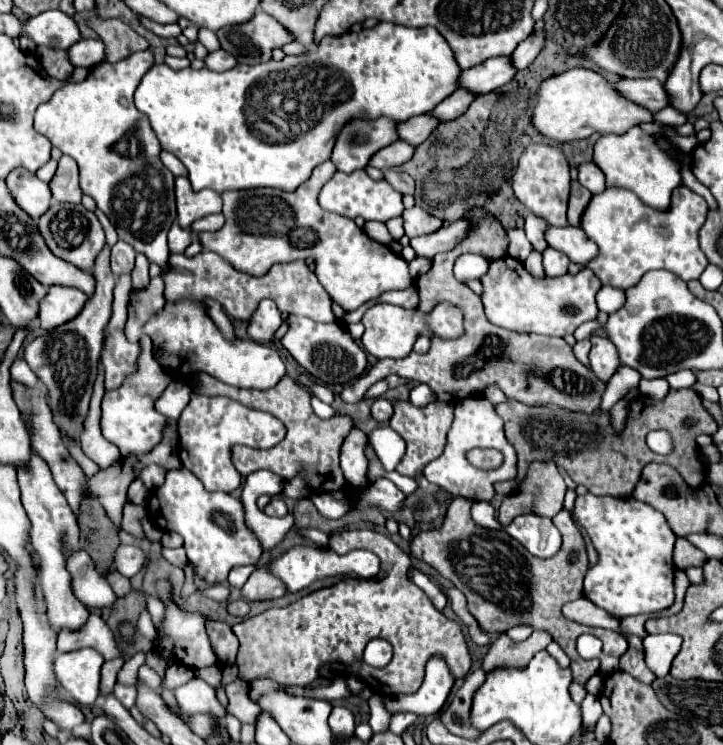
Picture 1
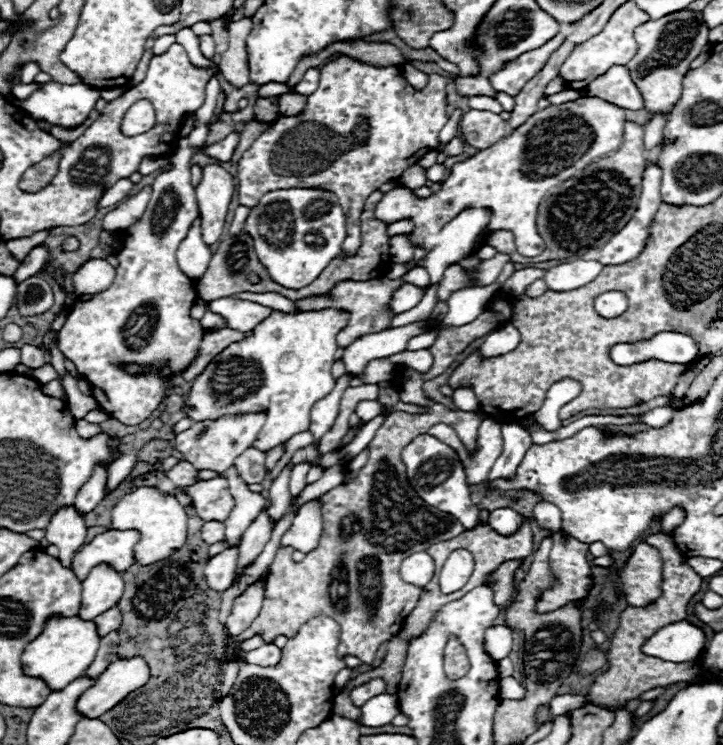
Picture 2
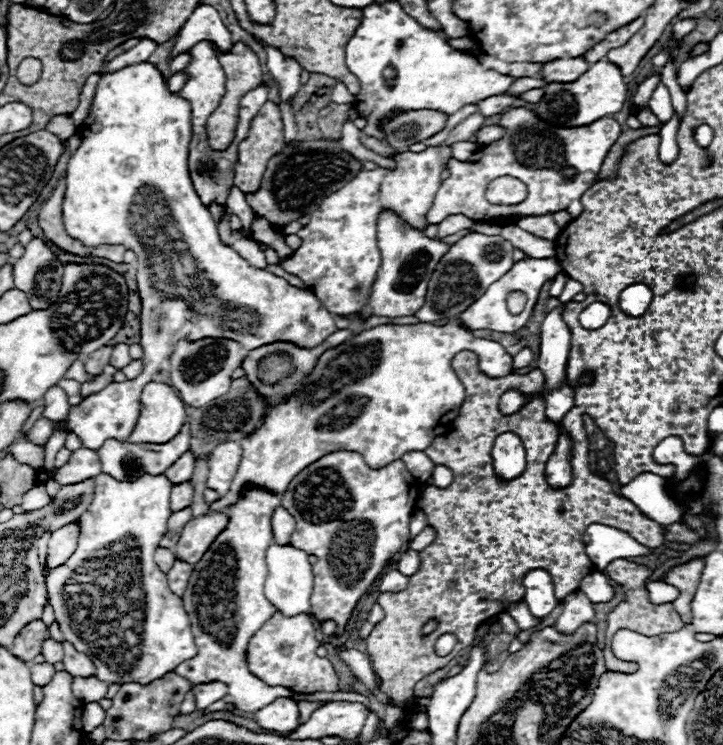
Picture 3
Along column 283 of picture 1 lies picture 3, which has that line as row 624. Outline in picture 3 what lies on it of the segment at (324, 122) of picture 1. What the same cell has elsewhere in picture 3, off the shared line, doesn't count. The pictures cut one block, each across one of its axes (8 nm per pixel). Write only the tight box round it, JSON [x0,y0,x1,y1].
[46,474,198,684]

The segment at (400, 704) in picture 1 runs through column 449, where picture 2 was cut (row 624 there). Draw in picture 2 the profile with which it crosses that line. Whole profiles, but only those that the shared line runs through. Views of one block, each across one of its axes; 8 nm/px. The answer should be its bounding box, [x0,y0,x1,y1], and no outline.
[642,620,706,662]

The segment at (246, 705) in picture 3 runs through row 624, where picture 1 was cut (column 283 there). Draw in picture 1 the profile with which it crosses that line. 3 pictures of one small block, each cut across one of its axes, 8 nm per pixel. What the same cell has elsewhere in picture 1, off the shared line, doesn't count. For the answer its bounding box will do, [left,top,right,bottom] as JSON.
[198,160,412,312]

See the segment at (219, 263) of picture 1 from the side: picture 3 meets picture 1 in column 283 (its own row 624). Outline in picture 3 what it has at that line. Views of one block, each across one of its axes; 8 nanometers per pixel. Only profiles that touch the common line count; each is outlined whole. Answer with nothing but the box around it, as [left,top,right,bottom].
[248,612,338,692]

